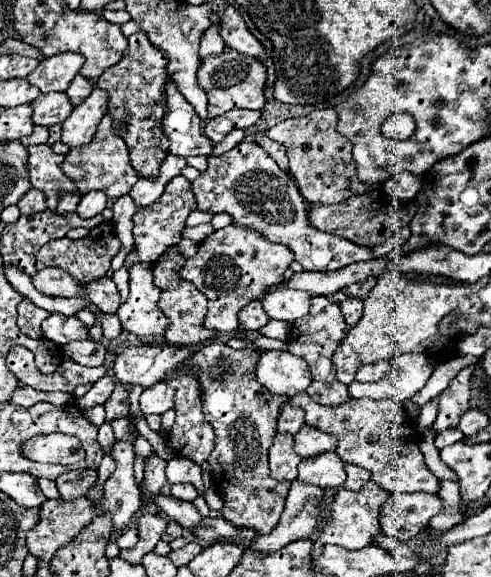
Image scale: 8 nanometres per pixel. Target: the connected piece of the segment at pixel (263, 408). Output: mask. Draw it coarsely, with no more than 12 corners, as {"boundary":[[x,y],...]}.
{"boundary":[[259,349],[189,357],[215,429],[221,515],[267,535],[289,493],[269,475],[287,401],[255,375]]}

